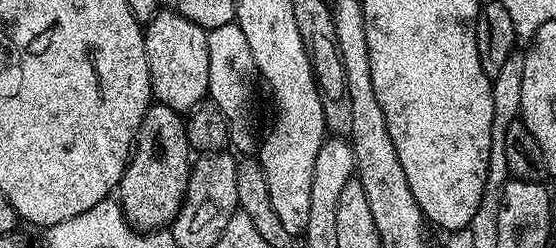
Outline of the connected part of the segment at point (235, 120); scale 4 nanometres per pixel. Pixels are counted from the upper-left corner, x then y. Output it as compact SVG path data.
M238 23L217 27L207 34L209 47L209 94L210 104L216 105L225 114L229 122L229 145L236 154L251 155L257 149L257 137L251 134L247 126L247 108L251 105L251 96L255 93L257 70L253 63L253 51L249 51L249 42L245 40L245 31Z

